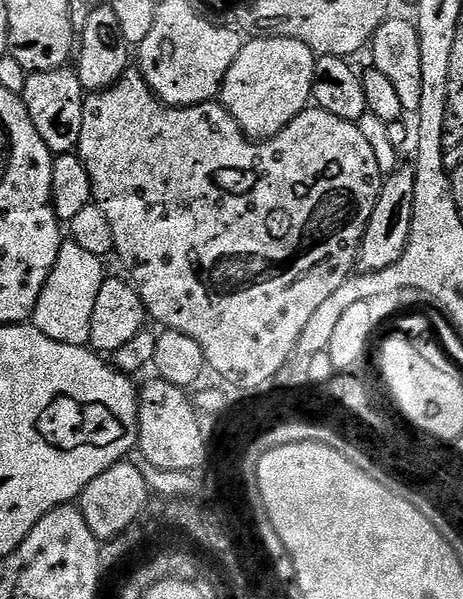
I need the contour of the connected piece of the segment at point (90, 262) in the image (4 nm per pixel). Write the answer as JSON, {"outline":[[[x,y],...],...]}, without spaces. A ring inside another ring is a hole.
{"outline":[[[71,238],[65,239],[58,250],[58,262],[54,262],[54,270],[50,270],[50,278],[46,278],[46,286],[42,286],[42,294],[32,311],[31,323],[34,327],[46,334],[46,338],[54,338],[54,342],[66,342],[70,346],[87,345],[90,338],[90,318],[94,318],[94,302],[106,279],[104,264],[101,257],[88,253],[83,246],[78,246],[78,242]]]}

